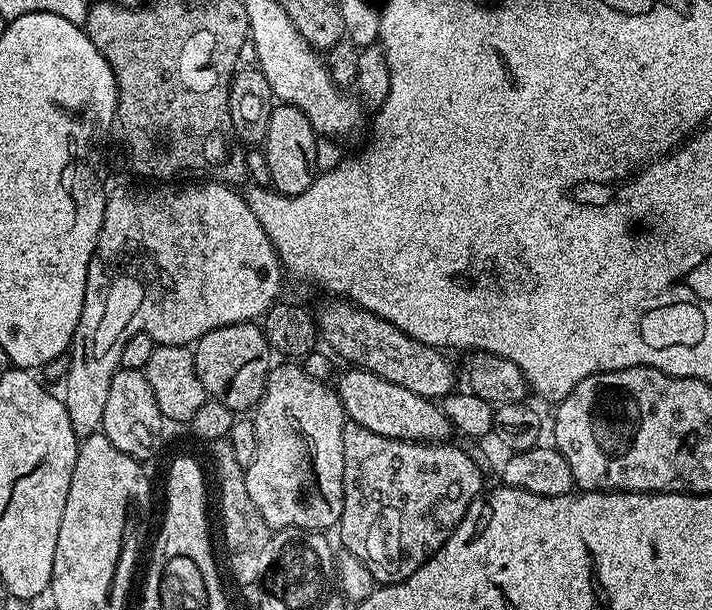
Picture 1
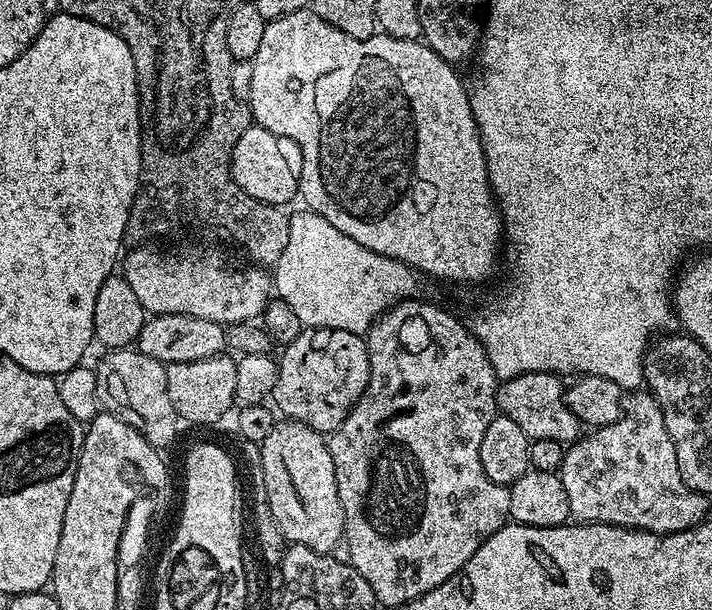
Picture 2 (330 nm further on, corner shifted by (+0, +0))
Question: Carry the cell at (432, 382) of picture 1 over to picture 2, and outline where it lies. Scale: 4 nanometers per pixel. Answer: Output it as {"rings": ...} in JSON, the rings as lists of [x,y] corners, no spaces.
{"rings":[[[527,372],[503,381],[496,393],[499,411],[518,422],[518,426],[522,426],[524,433],[532,440],[550,438],[565,446],[579,440],[582,423],[565,402],[566,384],[560,380],[563,379],[554,372]]]}

